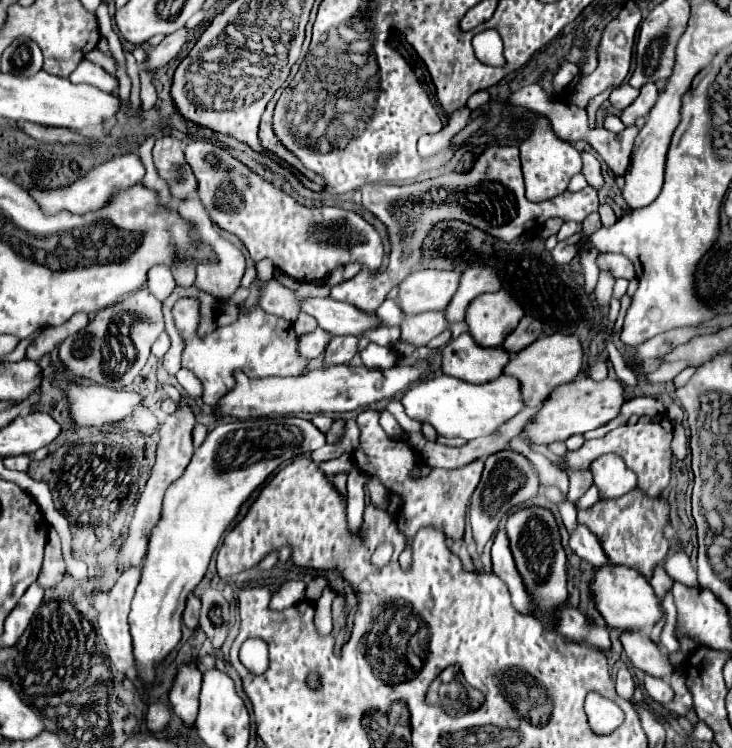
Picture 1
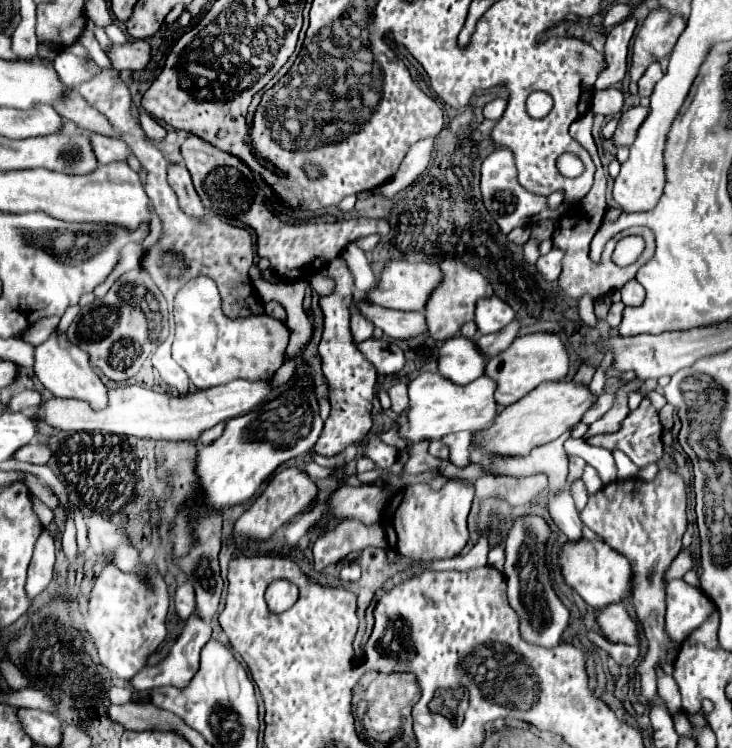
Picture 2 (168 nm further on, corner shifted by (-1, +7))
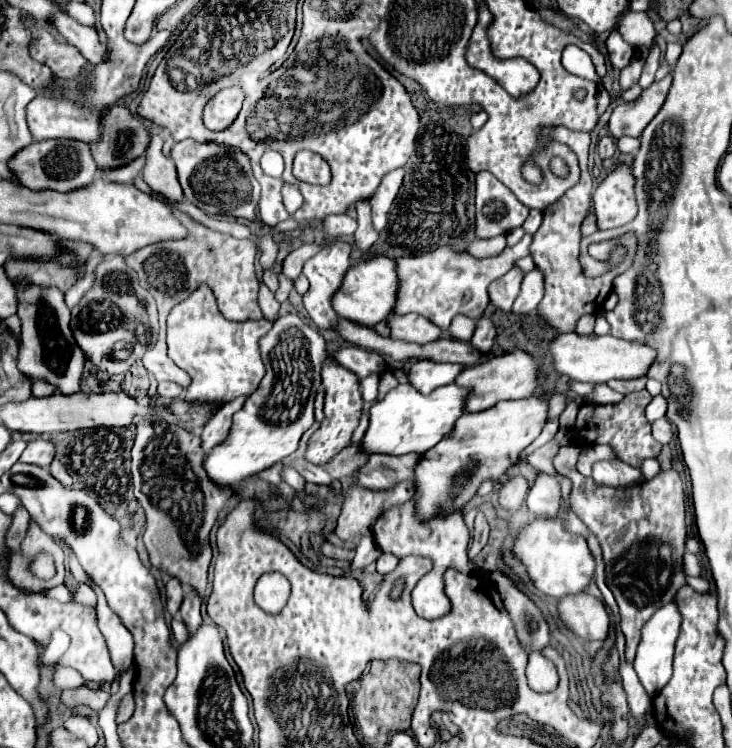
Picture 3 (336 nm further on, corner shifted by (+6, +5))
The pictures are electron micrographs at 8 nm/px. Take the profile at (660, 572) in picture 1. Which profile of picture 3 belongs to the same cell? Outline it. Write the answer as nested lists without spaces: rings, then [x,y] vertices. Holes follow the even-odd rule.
[[[685,553],[685,573],[687,575],[701,575],[701,563],[691,553]]]

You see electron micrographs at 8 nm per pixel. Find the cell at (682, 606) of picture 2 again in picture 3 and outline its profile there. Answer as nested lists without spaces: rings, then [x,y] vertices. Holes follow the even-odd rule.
[[[673,603],[657,609],[653,613],[653,617],[643,625],[641,629],[641,643],[637,647],[637,655],[635,655],[635,671],[641,679],[641,685],[645,687],[645,691],[655,697],[671,679],[671,663],[673,663],[673,651],[675,651],[675,641],[679,635],[679,609],[673,607]]]

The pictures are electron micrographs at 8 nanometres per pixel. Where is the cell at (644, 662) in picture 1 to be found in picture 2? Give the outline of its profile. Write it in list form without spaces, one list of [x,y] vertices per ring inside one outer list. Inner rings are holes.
[[[618,603],[602,609],[598,623],[604,635],[612,643],[626,643],[626,645],[640,645],[638,623],[628,615],[628,611]]]

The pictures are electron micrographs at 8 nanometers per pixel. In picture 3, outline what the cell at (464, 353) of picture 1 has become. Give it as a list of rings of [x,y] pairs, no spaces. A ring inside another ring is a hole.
[[[423,359],[423,361],[415,361],[407,369],[407,379],[419,393],[427,395],[437,387],[453,383],[461,371],[463,367],[455,363],[433,363]]]

